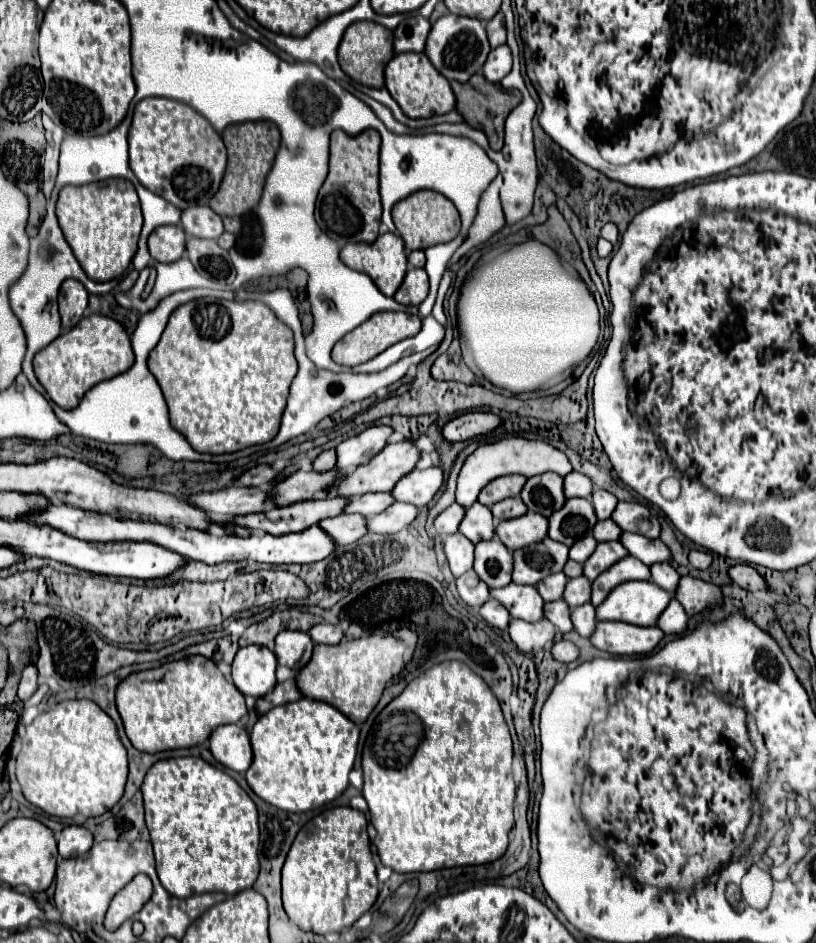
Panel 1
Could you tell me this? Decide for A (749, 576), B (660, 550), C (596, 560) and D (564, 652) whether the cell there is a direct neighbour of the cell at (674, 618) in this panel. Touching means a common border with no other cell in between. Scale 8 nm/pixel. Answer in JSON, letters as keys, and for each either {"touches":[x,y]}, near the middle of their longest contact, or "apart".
{"A":"apart","B":"apart","C":"apart","D":"apart"}

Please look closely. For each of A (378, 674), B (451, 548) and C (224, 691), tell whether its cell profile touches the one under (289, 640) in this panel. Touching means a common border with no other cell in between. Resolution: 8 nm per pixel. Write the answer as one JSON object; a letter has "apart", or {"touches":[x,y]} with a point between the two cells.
{"A":{"touches":[310,658]},"B":"apart","C":"apart"}

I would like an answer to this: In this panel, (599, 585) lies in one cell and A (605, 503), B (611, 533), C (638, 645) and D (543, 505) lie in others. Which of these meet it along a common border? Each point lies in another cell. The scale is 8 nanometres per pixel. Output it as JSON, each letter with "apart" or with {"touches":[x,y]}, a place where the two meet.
{"A":"apart","B":"apart","C":"apart","D":"apart"}

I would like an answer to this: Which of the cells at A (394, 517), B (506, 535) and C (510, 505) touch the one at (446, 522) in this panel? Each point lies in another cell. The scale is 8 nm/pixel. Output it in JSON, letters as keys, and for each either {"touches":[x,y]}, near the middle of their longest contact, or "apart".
{"A":"apart","B":"apart","C":"apart"}

